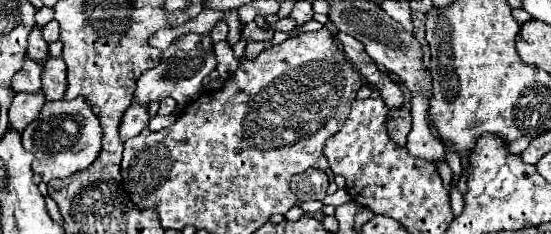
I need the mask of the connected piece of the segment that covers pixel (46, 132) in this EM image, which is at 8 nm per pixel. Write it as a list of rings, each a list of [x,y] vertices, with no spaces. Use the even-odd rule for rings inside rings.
[[[82,98],[46,102],[40,110],[40,116],[24,130],[22,144],[36,156],[32,170],[40,174],[44,182],[50,182],[54,178],[68,178],[70,174],[84,170],[94,162],[94,156],[98,156],[102,146],[102,128]]]

